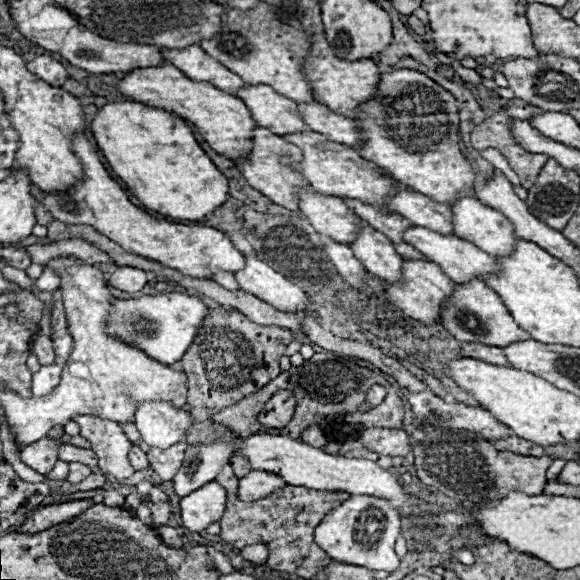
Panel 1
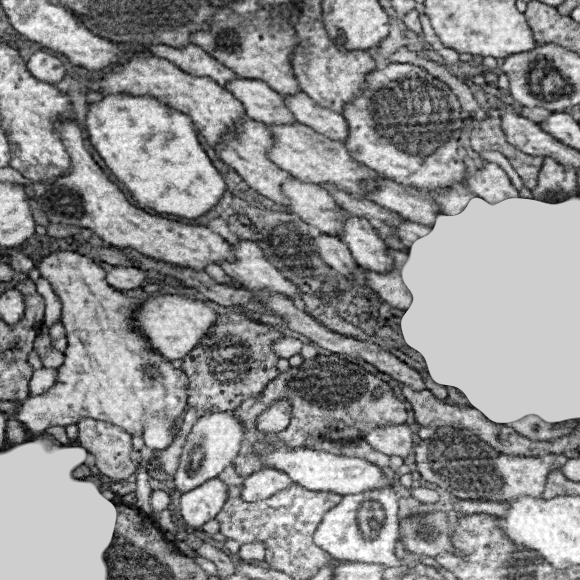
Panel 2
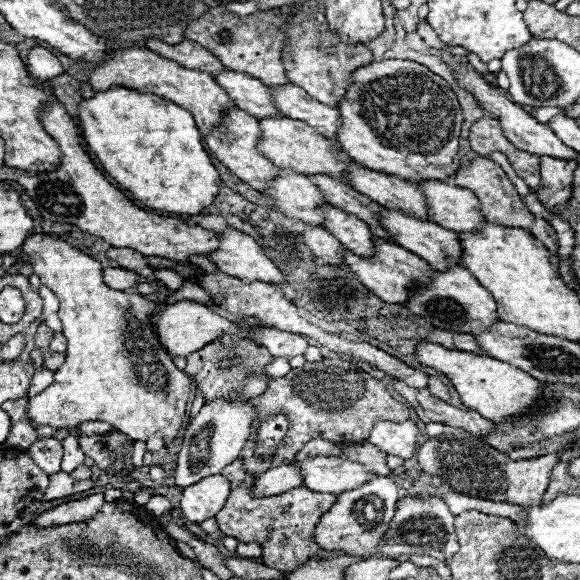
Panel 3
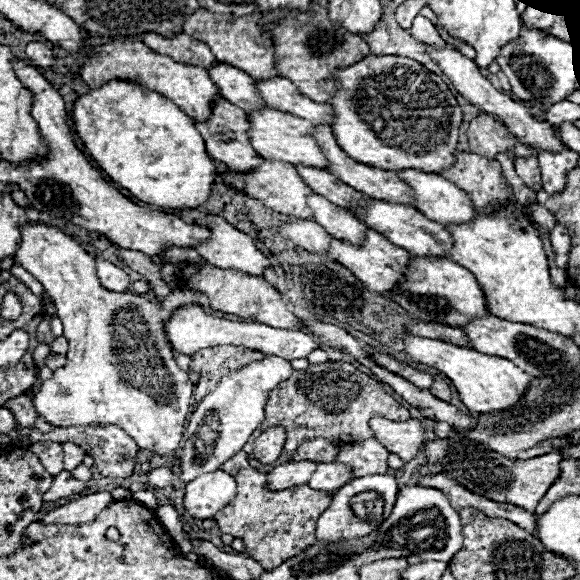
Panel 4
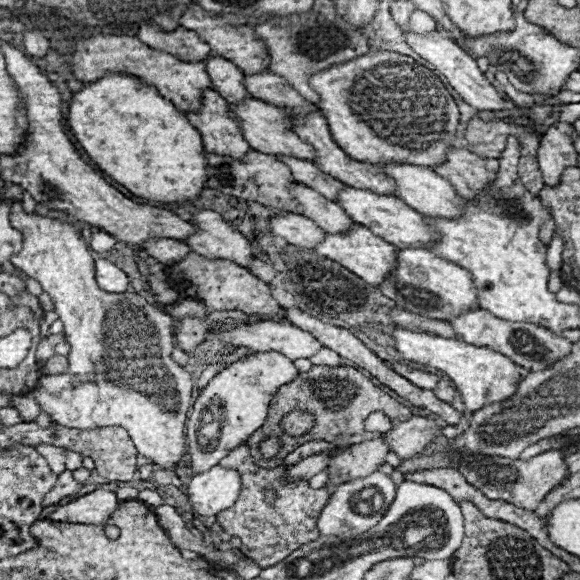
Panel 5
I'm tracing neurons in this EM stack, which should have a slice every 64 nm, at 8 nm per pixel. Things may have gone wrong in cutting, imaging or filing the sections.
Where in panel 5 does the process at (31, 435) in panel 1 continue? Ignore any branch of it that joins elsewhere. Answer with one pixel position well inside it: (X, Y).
(120, 373)

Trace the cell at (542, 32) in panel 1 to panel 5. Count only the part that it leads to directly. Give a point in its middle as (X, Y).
(570, 26)

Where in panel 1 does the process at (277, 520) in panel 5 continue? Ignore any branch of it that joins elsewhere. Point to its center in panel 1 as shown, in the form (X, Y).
(286, 521)

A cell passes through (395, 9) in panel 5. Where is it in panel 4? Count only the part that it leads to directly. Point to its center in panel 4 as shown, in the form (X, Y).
(405, 14)

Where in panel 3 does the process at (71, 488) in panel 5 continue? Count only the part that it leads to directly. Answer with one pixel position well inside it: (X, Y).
(62, 485)

